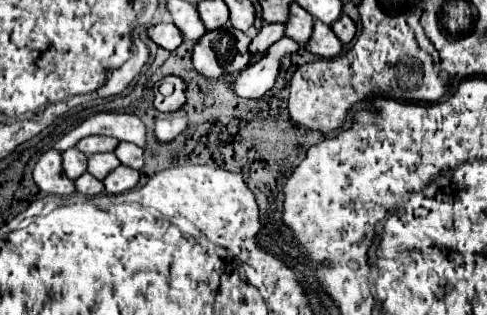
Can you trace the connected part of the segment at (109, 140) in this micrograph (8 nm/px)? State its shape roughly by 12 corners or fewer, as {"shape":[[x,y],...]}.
{"shape":[[86,137],[76,149],[84,155],[114,151],[114,137]]}

